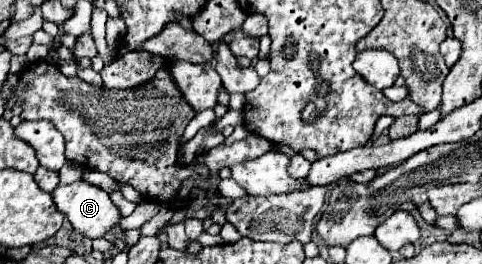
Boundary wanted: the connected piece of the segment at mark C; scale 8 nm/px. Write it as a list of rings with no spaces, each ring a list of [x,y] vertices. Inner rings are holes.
[[[78,180],[72,184],[58,184],[56,190],[52,192],[52,200],[56,204],[56,208],[70,220],[70,224],[82,232],[88,238],[102,238],[104,232],[112,230],[116,244],[124,246],[124,238],[122,238],[122,230],[118,228],[120,222],[120,212],[118,208],[112,204],[108,192],[104,192],[102,188],[86,182],[86,180]]]

